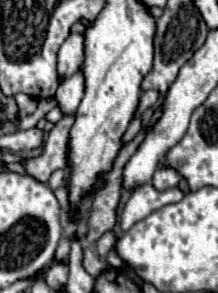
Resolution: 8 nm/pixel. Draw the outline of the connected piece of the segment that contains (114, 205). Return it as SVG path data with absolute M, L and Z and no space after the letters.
M159 108L155 110L153 118L149 120L147 126L141 128L141 132L129 140L121 154L117 156L117 162L113 164L113 170L105 176L105 190L101 190L101 194L97 194L97 198L93 200L93 210L89 212L89 222L87 222L87 244L95 244L105 232L111 232L117 224L117 208L119 208L119 200L123 194L123 170L125 164L129 162L129 158L137 152L139 144L145 140L145 134L149 130L153 130L155 122L159 120Z

